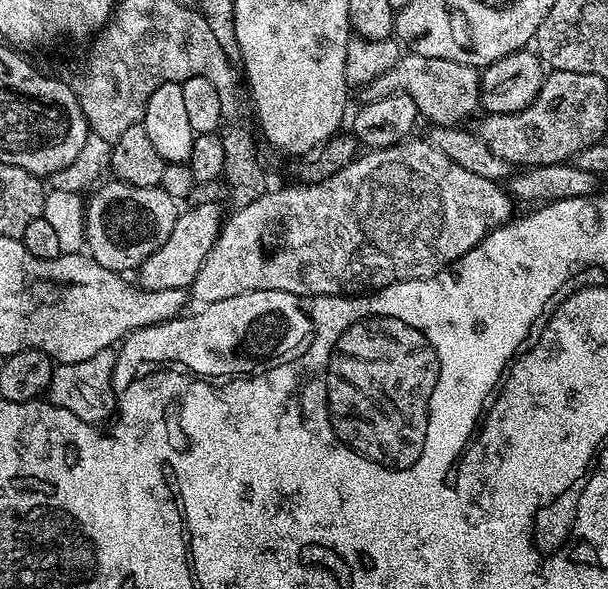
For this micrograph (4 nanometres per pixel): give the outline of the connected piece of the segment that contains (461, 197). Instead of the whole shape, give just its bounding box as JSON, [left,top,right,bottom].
[188,140,516,304]

